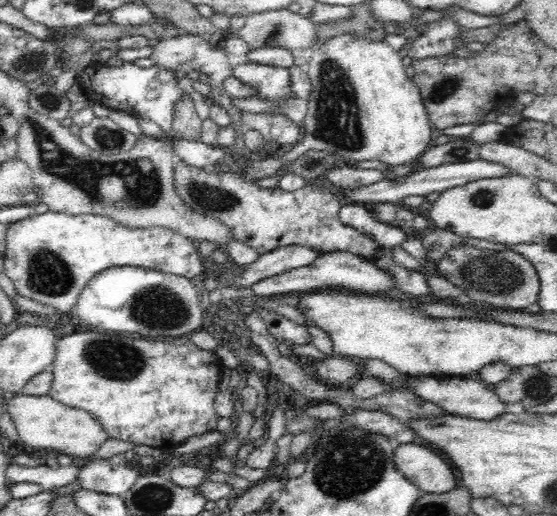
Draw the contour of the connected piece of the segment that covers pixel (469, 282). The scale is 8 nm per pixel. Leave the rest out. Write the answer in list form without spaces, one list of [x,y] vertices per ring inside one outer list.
[[[470,245],[453,246],[446,251],[435,268],[456,287],[463,289],[467,297],[477,304],[499,309],[525,310],[538,302],[540,281],[538,272],[529,259],[513,250],[494,251],[479,249]]]

